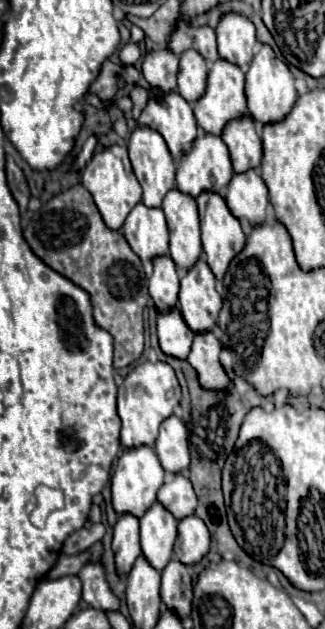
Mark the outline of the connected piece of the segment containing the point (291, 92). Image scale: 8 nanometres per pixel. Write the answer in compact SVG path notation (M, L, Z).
M260 45L260 51L254 55L254 59L248 65L246 99L248 99L250 115L260 123L272 123L272 121L284 119L298 99L298 93L296 93L296 87L294 87L294 75L290 73L288 65L282 63L274 55L270 45Z

